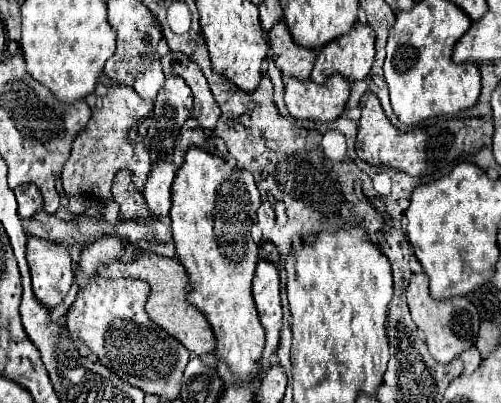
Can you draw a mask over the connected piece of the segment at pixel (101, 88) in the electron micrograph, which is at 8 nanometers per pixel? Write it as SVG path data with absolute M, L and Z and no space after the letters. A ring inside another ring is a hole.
M99 83L91 95L85 97L85 103L91 107L91 119L85 129L73 141L69 159L65 161L61 179L65 193L91 197L99 201L111 201L111 183L121 169L131 171L133 185L137 191L143 191L147 175L151 171L151 153L143 143L129 141L129 129L143 117L149 117L153 103L143 103L133 87L125 85L103 85Z

